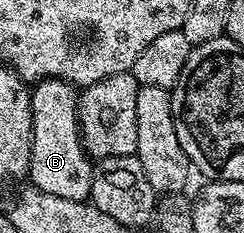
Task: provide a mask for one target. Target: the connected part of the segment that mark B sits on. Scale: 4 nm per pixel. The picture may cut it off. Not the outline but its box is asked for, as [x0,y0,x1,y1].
[28,80,94,201]

